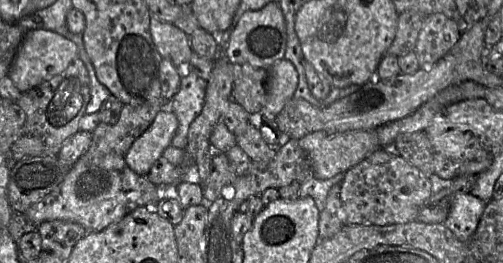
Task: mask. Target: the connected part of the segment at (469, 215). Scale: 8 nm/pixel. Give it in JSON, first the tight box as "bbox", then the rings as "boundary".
{"bbox":[443,193,486,242],"boundary":[[[457,193],[452,209],[443,223],[462,242],[475,233],[486,203],[471,193]]]}

